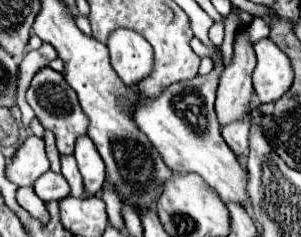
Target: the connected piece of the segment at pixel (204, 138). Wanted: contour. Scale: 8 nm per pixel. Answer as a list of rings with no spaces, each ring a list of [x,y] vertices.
[[[216,64],[214,70],[208,76],[196,76],[186,82],[170,84],[162,92],[160,98],[146,98],[140,94],[140,102],[134,112],[136,124],[146,132],[150,142],[158,148],[158,152],[164,156],[166,164],[178,172],[198,174],[208,188],[212,188],[222,202],[236,202],[244,208],[250,206],[250,194],[246,190],[248,184],[248,172],[238,160],[238,156],[226,146],[220,124],[214,112],[214,98],[218,88],[218,78],[222,72],[222,64]]]

